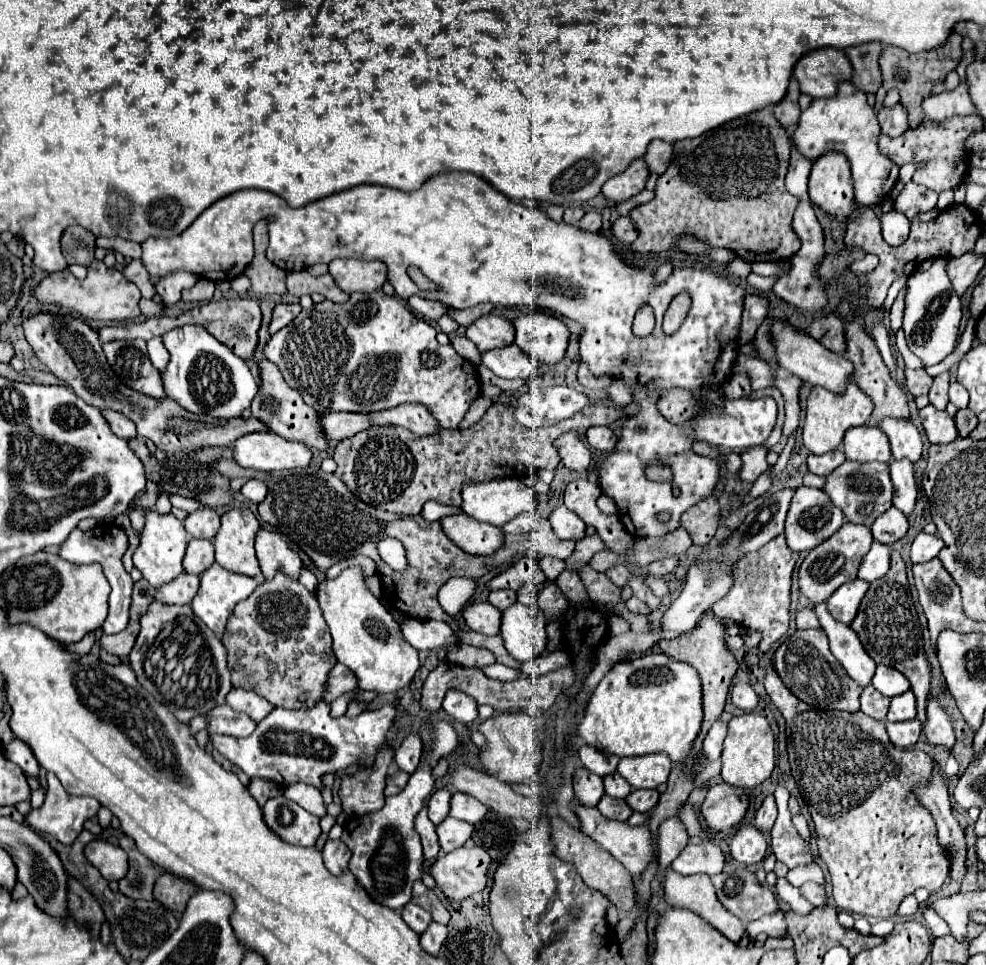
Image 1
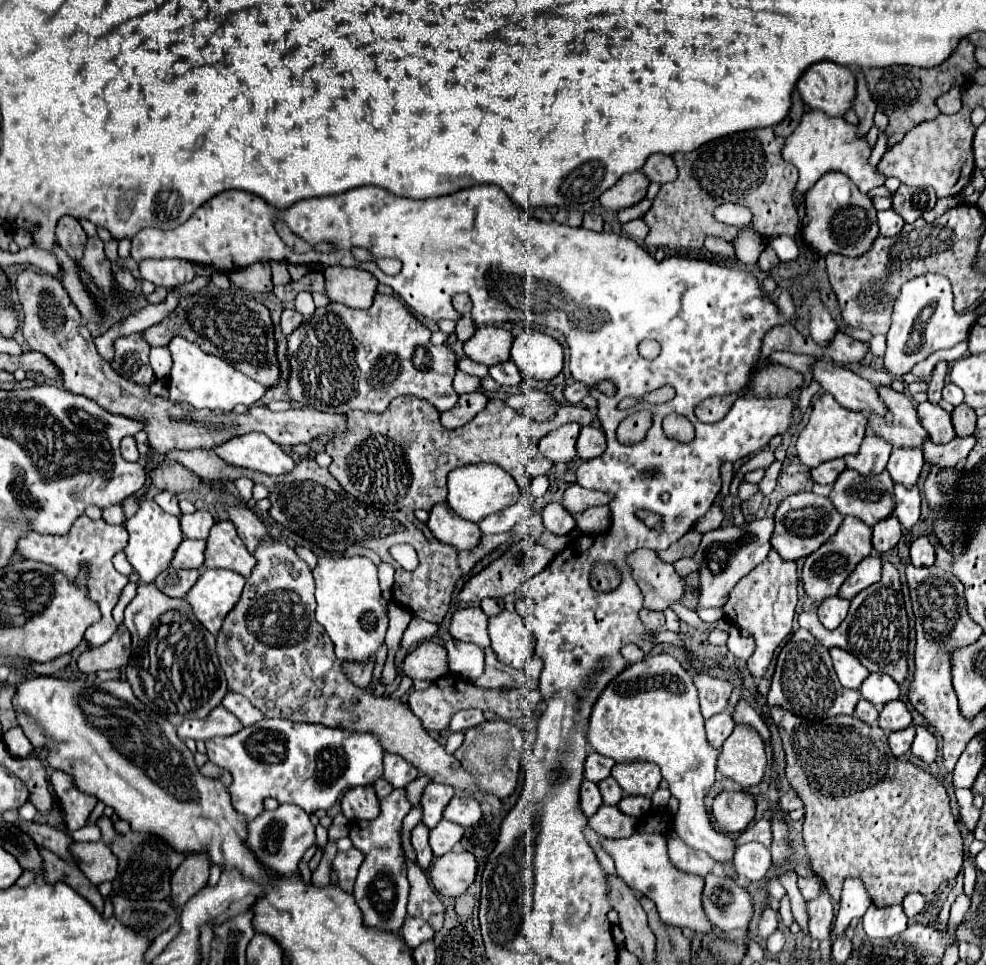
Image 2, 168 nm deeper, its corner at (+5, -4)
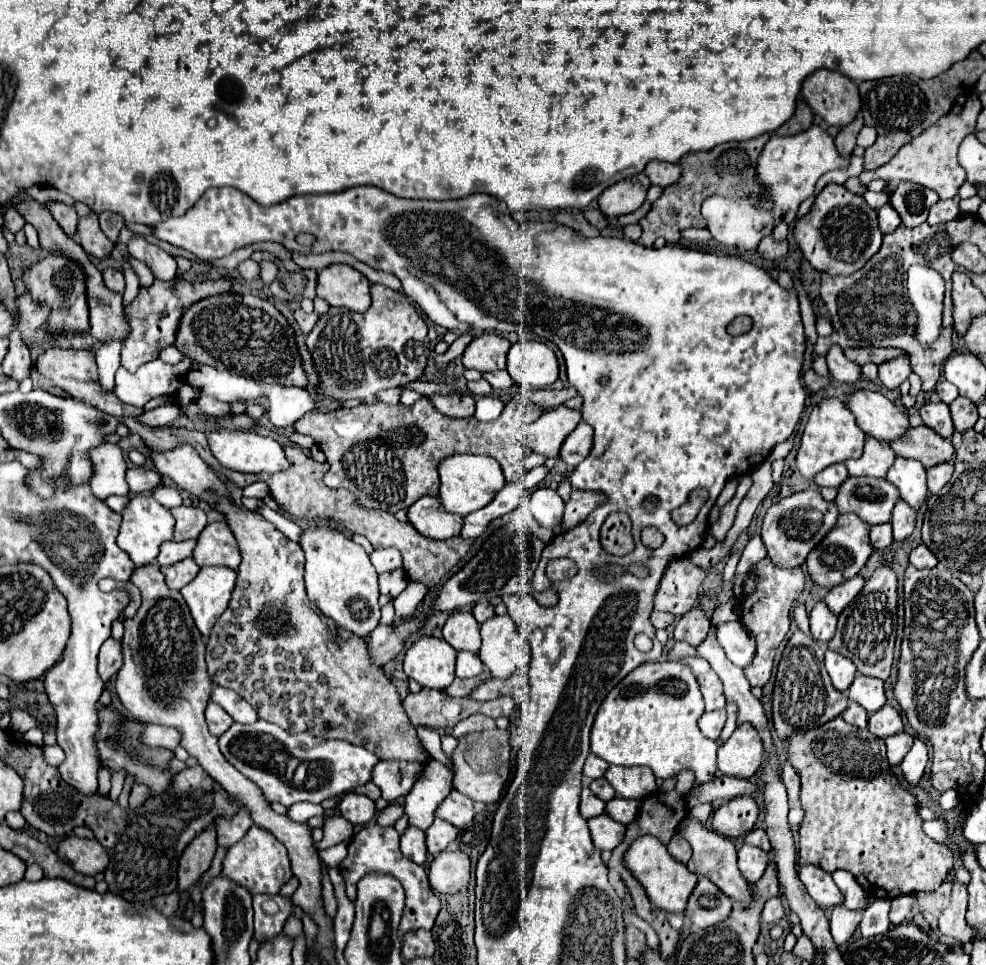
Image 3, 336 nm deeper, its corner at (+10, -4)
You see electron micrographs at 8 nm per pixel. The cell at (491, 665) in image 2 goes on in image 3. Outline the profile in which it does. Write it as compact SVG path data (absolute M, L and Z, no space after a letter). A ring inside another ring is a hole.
M484 669L484 673L480 673L478 677L474 677L474 679L454 679L454 683L450 685L450 687L446 687L444 691L448 693L448 695L452 695L452 697L464 697L464 695L470 695L480 683L484 683L484 681L488 681L488 679L492 679L492 675L488 673L488 669Z

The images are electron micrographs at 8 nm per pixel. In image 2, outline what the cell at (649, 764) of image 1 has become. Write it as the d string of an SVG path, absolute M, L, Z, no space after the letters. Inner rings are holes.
M617 763L611 775L619 781L619 787L625 795L647 795L659 787L661 771L655 763Z

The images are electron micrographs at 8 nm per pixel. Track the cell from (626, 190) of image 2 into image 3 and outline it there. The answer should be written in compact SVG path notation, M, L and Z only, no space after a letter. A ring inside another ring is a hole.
M638 173L634 177L622 179L614 185L610 185L600 197L598 197L598 205L600 211L604 215L624 215L624 213L632 213L636 211L644 199L646 199L646 191L650 187L650 181L644 173Z

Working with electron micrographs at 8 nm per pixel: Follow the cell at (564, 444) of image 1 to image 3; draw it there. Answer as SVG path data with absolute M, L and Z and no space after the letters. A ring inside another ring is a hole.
M564 405L546 411L538 421L526 429L526 445L544 457L560 457L560 447L564 439L578 427L582 421L580 411L568 409Z

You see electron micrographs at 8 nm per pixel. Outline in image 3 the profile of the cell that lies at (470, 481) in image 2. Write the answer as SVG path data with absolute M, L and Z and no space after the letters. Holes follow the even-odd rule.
M452 455L440 463L440 501L448 513L466 517L468 513L486 507L496 493L506 485L500 465L486 455Z

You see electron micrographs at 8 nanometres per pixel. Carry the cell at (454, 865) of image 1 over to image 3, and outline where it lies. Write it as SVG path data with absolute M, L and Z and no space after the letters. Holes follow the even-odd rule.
M442 851L428 867L430 885L438 893L458 893L470 881L470 857L462 851Z

